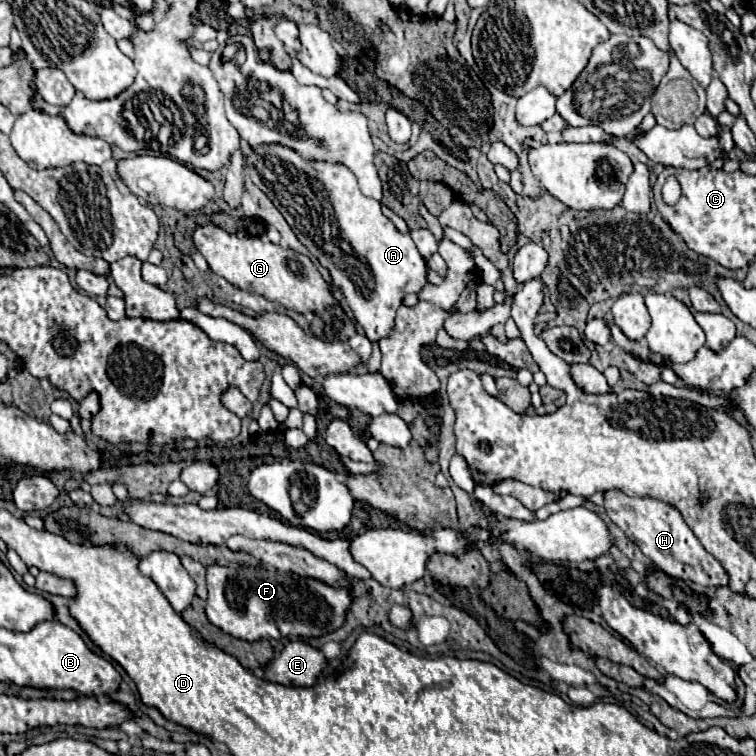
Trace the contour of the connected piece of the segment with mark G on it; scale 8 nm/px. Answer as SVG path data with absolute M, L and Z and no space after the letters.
M215 224L197 226L193 232L193 244L203 254L203 258L215 274L223 276L227 282L241 290L257 292L267 300L279 302L281 306L301 314L321 312L327 306L335 304L329 286L325 284L313 262L291 248L281 248L279 244L251 236L239 238Z

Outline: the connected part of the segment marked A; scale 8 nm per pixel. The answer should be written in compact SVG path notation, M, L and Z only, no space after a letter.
M279 144L259 146L247 158L249 176L257 188L261 188L275 208L283 214L295 236L301 244L329 270L333 284L341 288L349 308L353 310L355 320L363 326L369 340L381 340L389 336L393 328L395 310L403 302L403 296L409 292L421 292L429 282L429 266L417 252L409 234L401 234L389 218L381 214L377 200L371 200L361 194L357 178L347 166L331 162L305 162L295 150L289 150Z

